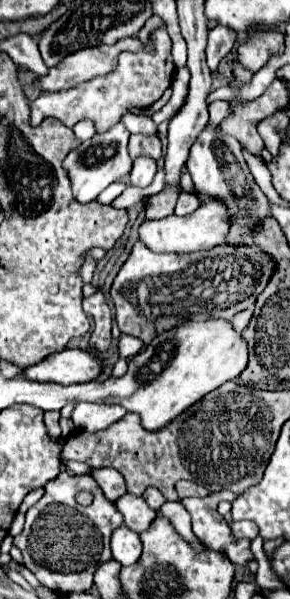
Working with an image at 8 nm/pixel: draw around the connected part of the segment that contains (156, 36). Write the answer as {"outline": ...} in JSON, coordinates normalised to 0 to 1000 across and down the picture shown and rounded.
{"outline":[[[555,42],[521,55],[507,78],[493,78],[472,88],[417,88],[397,119],[293,135],[252,149],[148,155],[134,165],[121,165],[107,172],[107,209],[134,209],[169,192],[203,199],[231,212],[252,212],[279,199],[314,199],[328,205],[328,215],[355,222],[362,215],[410,205],[417,192],[438,189],[445,175],[466,175],[479,182],[493,175],[521,175],[528,169],[541,169],[590,142],[597,122],[603,105],[590,95],[590,62],[576,55],[576,45]]]}

